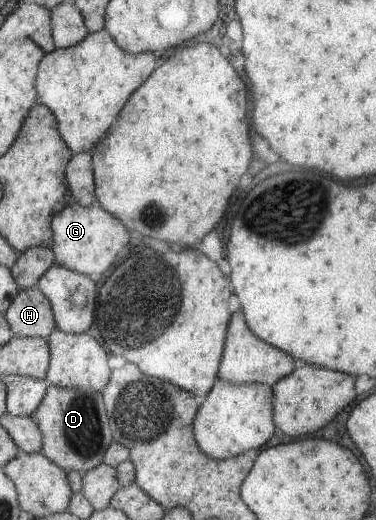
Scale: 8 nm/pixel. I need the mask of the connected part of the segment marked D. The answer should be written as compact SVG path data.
M54 328L48 335L47 342L49 359L44 379L48 386L43 399L30 415L33 423L39 428L42 437L42 446L39 452L65 473L76 471L83 475L86 471L102 463L105 450L112 442L112 433L108 426L108 417L103 407L100 392L107 385L110 378L106 349L86 332L68 334L57 328Z

